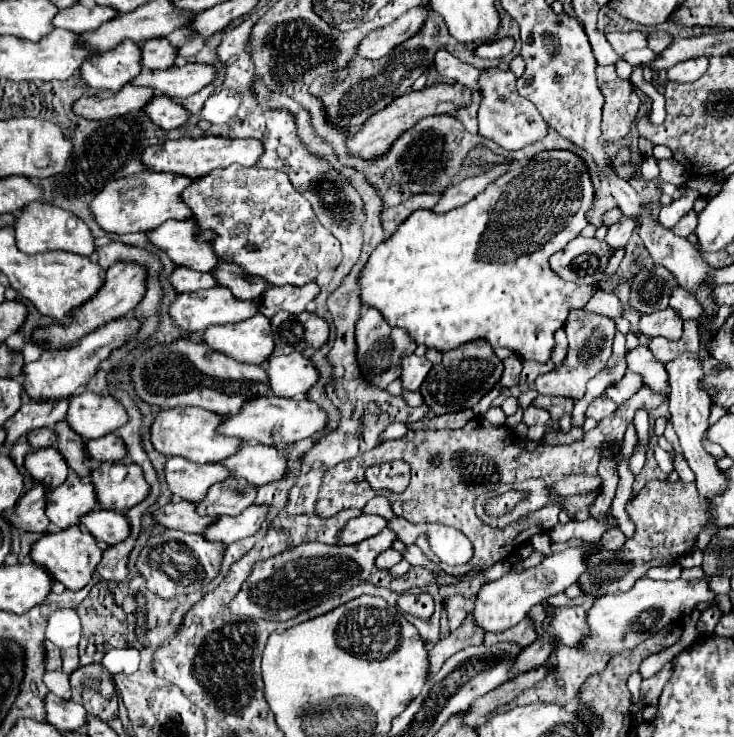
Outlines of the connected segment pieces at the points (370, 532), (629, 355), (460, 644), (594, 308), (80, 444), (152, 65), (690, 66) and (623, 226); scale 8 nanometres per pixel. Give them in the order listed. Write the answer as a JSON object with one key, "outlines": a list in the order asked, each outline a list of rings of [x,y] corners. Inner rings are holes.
{"outlines":[[[[360,514],[352,518],[338,536],[338,544],[358,544],[370,536],[376,536],[382,528],[386,528],[386,520],[382,516]]],[[[636,346],[634,350],[626,352],[624,360],[628,370],[640,374],[644,378],[644,384],[648,384],[654,392],[668,390],[668,372],[664,364],[658,362],[646,346]]],[[[468,616],[468,618],[464,620],[464,624],[462,624],[456,632],[452,632],[448,638],[442,638],[442,640],[428,652],[430,676],[434,676],[452,654],[456,654],[456,652],[460,652],[460,650],[464,650],[464,648],[468,648],[468,646],[478,646],[478,644],[484,640],[484,634],[486,634],[486,632],[484,632],[482,628],[474,626],[472,616]]],[[[596,292],[582,310],[596,312],[596,314],[602,314],[608,318],[616,318],[622,314],[622,304],[612,292]]],[[[66,422],[56,424],[54,432],[58,436],[58,446],[56,448],[64,456],[68,468],[72,468],[78,476],[88,476],[90,470],[86,468],[88,466],[88,456],[86,456],[84,440],[80,436],[76,436],[76,432],[72,432]]],[[[152,38],[142,44],[142,64],[150,70],[172,68],[176,58],[176,48],[168,44],[166,38]]],[[[694,58],[680,62],[668,70],[668,80],[672,82],[692,82],[698,80],[708,68],[708,58]]],[[[622,216],[622,220],[614,226],[608,228],[606,234],[606,244],[612,248],[612,252],[616,252],[618,248],[624,248],[632,236],[632,230],[636,228],[636,222],[628,216]]]]}

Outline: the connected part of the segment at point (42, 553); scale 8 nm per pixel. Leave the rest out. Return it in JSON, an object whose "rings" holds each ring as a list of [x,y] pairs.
{"rings":[[[68,526],[66,530],[44,534],[40,540],[36,540],[32,544],[30,558],[46,572],[50,572],[54,580],[62,582],[68,590],[80,590],[90,582],[92,572],[102,558],[102,550],[96,546],[96,540],[86,530],[80,530],[78,526]]]}

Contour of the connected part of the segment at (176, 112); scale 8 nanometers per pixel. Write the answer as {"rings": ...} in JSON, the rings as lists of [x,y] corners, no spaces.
{"rings":[[[154,96],[144,106],[144,114],[148,114],[148,118],[164,130],[174,130],[188,122],[188,112],[184,106],[172,102],[168,96]]]}

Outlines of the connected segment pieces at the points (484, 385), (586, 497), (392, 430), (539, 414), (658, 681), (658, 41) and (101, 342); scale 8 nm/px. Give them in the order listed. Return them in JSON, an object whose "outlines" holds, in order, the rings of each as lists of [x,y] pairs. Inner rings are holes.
{"outlines":[[[[474,340],[462,344],[460,348],[454,348],[452,352],[444,352],[442,362],[428,372],[424,384],[420,386],[420,394],[426,406],[436,416],[448,412],[460,412],[478,404],[478,400],[500,382],[502,370],[504,370],[502,362],[494,354],[492,346],[486,340]]],[[[594,492],[582,494],[582,496],[568,496],[568,498],[564,498],[564,508],[568,510],[572,520],[586,520],[588,518],[588,510],[590,510],[594,500],[596,500]]],[[[394,422],[394,424],[390,424],[390,426],[380,434],[380,442],[386,442],[386,440],[390,440],[390,438],[400,438],[400,436],[404,436],[406,432],[408,432],[408,426],[406,426],[406,424]]],[[[536,406],[526,408],[526,410],[524,410],[524,418],[522,418],[522,422],[524,422],[526,426],[534,426],[534,424],[548,424],[548,420],[550,420],[550,414],[544,412],[544,410],[540,410],[540,408],[536,408]]],[[[670,660],[670,662],[666,662],[666,666],[664,666],[656,676],[652,676],[652,678],[648,678],[648,680],[642,680],[642,694],[644,694],[644,700],[646,700],[650,706],[654,706],[654,704],[658,702],[664,684],[666,684],[666,682],[670,680],[670,676],[672,676],[672,668],[674,668],[674,664],[672,664],[672,660]]],[[[654,32],[654,34],[648,36],[648,46],[650,46],[650,50],[654,54],[660,54],[670,44],[670,40],[672,40],[670,34],[666,34],[666,32]]],[[[124,316],[120,320],[104,324],[96,332],[90,332],[90,336],[84,336],[78,344],[68,348],[68,352],[66,350],[50,350],[50,352],[44,350],[36,362],[30,362],[22,368],[24,394],[36,402],[62,400],[62,398],[74,396],[80,390],[80,386],[86,386],[88,380],[96,374],[98,364],[104,362],[114,348],[122,346],[126,342],[124,338],[130,338],[138,330],[138,326],[140,326],[138,320],[134,320],[132,316]]]]}

